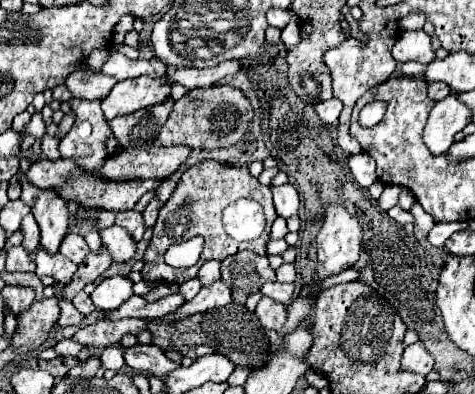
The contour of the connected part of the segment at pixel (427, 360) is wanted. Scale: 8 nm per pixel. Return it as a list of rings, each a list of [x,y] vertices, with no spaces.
[[[415,342],[415,344],[411,344],[411,346],[405,348],[401,364],[403,364],[403,368],[409,370],[409,372],[427,376],[427,374],[433,370],[435,360],[433,360],[433,356],[425,350],[423,342]]]

